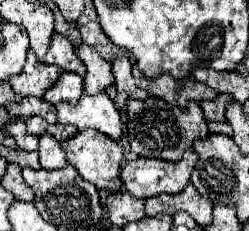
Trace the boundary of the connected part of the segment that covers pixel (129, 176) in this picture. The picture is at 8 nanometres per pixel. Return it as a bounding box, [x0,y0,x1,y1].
[121,148,197,200]

